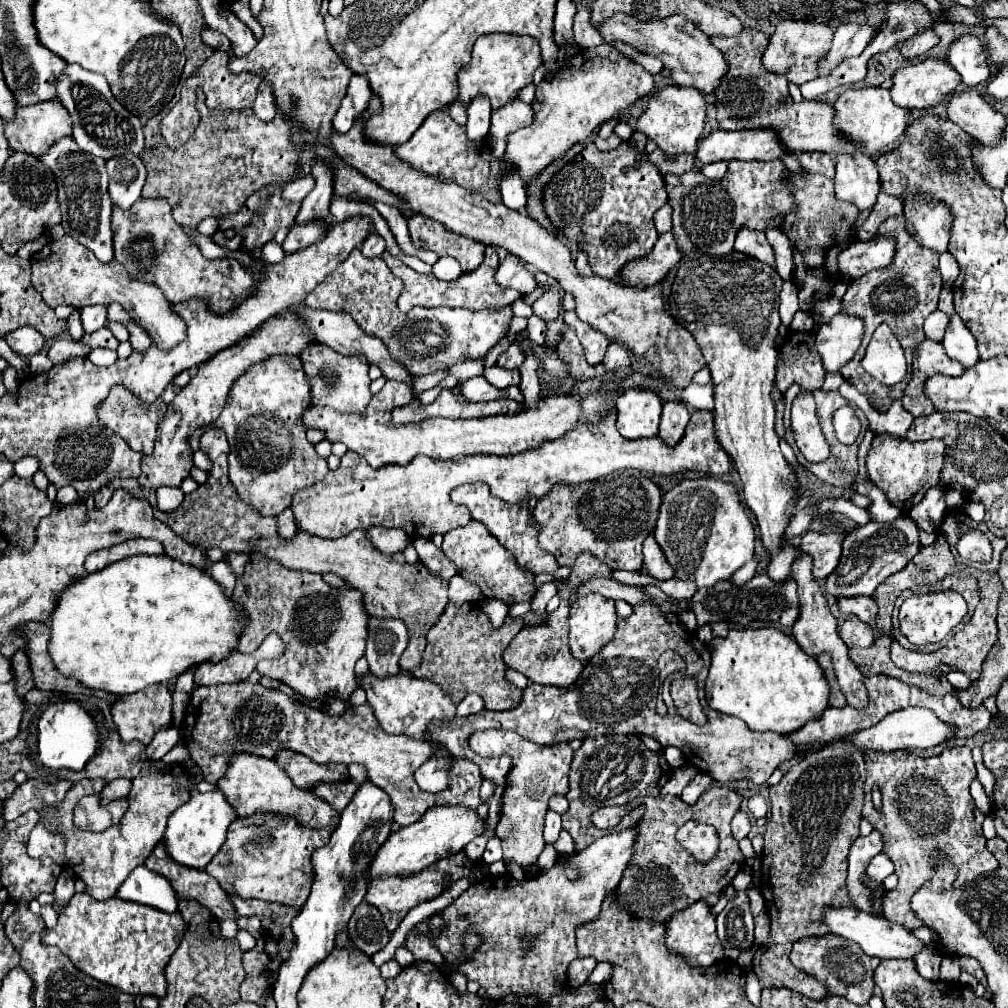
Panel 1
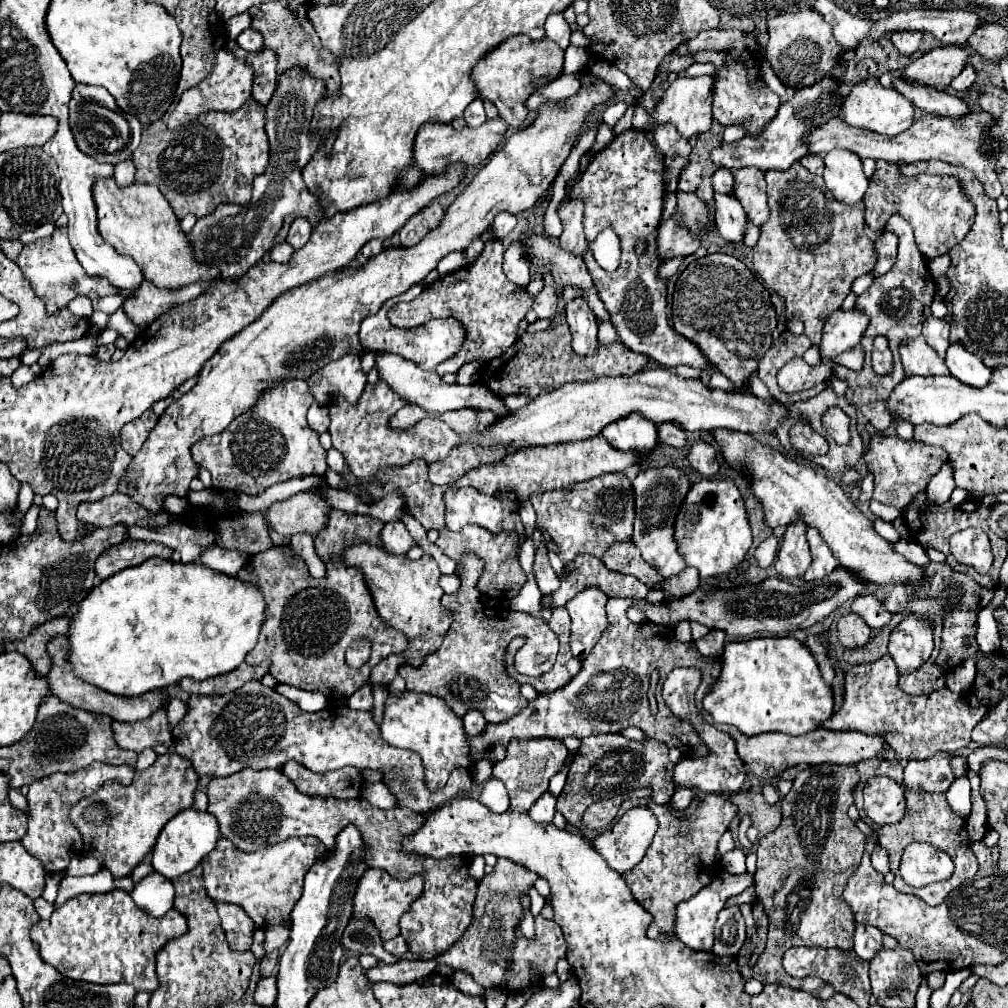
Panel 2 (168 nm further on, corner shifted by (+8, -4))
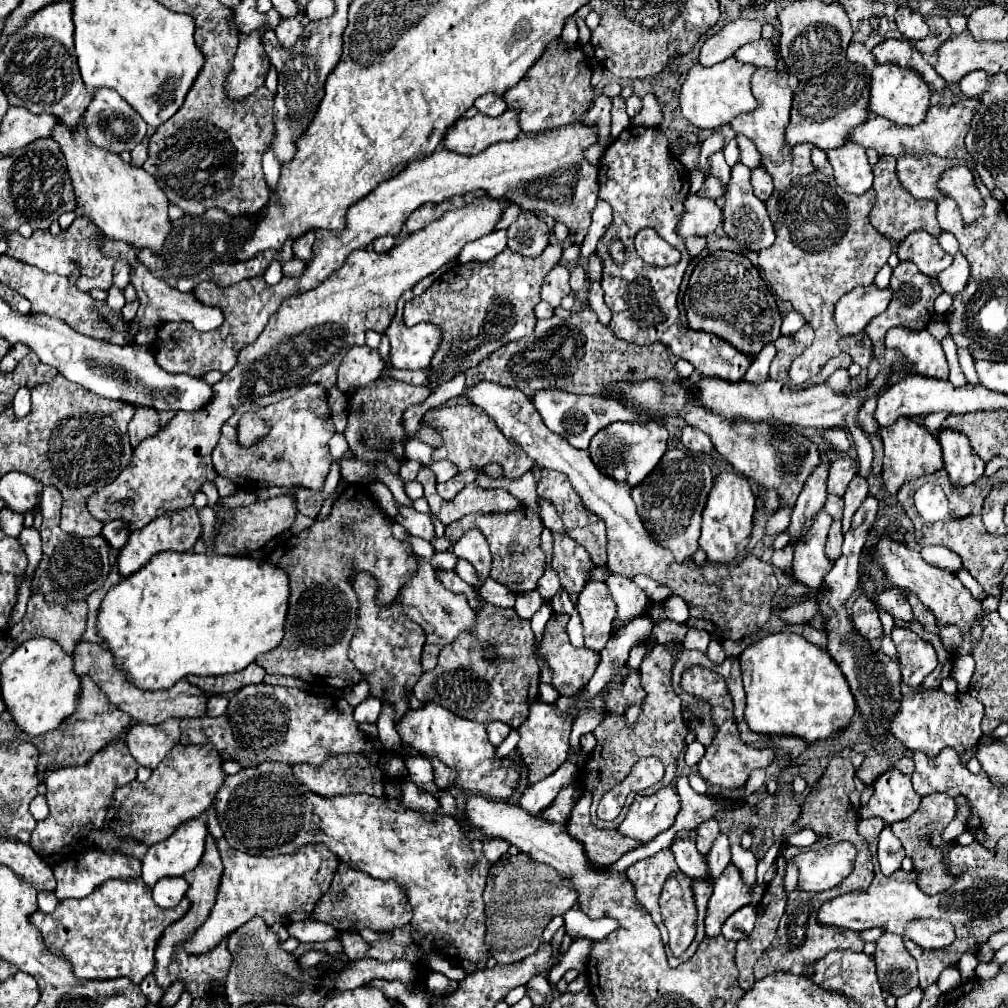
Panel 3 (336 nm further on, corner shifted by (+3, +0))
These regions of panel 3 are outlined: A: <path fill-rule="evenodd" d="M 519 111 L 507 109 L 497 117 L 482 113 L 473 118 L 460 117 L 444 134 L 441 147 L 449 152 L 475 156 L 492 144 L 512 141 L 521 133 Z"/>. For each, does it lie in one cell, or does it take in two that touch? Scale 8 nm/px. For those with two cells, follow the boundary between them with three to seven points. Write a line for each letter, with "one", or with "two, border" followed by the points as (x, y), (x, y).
A: one

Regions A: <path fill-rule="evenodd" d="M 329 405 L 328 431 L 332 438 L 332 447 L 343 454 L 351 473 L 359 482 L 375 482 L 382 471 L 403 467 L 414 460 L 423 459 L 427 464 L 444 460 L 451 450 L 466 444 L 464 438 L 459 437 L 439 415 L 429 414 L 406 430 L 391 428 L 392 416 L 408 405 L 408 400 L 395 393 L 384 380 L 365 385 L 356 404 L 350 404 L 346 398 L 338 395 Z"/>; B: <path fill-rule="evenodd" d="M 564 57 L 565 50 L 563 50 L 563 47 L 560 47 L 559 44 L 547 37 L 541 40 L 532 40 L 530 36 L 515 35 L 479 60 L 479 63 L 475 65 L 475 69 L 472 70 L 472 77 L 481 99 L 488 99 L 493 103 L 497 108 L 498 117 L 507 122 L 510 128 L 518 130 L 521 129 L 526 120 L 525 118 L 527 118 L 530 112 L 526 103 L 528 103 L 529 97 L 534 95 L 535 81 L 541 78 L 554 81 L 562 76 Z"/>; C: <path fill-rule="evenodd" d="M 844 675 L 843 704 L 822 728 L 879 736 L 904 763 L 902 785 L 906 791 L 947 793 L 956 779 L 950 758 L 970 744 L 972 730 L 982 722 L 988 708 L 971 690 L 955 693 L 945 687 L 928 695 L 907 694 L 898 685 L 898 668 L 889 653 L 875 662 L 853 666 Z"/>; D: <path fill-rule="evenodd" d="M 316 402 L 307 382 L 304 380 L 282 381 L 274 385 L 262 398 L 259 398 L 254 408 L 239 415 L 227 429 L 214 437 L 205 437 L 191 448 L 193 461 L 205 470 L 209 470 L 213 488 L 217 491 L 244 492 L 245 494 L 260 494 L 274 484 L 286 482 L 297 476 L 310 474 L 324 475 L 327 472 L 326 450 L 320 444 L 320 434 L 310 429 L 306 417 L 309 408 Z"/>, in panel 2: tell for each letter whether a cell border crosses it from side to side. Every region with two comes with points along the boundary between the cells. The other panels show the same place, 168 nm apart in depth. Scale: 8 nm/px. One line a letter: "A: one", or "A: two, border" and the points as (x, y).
A: one
B: one
C: two, border (951, 754), (945, 750), (940, 750), (926, 758), (909, 759), (904, 763)
D: one

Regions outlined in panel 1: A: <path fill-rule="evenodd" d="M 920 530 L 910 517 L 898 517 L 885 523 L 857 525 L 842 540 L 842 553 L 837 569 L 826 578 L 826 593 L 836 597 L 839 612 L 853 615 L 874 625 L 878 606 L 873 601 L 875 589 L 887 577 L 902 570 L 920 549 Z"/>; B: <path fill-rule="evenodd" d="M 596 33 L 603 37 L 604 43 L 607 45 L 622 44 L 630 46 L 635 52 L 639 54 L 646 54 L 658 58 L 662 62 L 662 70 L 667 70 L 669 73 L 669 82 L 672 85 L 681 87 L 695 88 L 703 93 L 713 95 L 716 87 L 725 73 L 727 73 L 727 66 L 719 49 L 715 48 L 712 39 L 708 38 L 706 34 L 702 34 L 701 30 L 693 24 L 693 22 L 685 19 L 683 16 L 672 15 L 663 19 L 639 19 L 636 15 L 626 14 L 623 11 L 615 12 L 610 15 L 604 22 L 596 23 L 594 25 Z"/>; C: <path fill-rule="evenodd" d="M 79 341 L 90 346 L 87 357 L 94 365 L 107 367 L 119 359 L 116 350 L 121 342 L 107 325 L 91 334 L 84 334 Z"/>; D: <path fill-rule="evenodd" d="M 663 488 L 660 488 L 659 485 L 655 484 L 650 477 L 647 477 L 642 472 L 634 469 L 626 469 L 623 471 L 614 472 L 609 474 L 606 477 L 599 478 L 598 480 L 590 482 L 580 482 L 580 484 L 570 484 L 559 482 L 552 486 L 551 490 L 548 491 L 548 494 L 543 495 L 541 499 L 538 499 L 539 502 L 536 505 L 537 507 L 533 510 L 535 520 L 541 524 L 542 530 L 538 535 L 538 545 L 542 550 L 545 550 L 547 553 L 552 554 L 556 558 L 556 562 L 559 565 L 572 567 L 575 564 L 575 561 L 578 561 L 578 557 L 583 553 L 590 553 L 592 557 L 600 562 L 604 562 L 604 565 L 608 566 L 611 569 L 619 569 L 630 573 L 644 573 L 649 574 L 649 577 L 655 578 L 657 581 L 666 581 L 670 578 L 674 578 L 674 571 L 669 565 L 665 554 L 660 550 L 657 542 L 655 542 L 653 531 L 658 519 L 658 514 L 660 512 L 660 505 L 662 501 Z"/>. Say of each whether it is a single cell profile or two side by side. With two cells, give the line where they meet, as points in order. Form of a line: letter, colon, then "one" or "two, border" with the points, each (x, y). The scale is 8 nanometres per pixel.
A: two, border (836, 597), (854, 596), (871, 597)
B: one
C: two, border (90, 349), (108, 347), (115, 350)
D: two, border (652, 534), (641, 545), (641, 566), (643, 569)

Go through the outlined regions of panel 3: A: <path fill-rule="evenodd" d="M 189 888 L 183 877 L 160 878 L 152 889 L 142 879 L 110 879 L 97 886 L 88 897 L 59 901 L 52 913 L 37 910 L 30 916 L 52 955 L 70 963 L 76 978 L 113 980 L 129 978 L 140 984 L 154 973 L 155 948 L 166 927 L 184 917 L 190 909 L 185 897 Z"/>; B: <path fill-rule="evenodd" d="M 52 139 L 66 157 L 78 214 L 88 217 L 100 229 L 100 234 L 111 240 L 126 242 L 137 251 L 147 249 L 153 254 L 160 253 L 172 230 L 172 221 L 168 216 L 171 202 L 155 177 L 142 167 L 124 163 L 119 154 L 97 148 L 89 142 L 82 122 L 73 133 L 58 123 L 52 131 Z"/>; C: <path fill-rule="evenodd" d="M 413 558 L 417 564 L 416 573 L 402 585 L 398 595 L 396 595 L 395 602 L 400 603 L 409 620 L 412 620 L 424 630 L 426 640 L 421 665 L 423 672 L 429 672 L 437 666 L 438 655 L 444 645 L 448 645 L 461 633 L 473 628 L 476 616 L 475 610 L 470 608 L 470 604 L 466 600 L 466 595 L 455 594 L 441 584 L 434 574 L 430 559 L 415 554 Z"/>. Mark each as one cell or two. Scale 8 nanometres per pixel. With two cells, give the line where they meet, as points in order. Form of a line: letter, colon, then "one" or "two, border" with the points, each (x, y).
A: two, border (151, 889), (150, 894), (153, 901), (165, 908), (174, 907), (185, 897)
B: one
C: one

